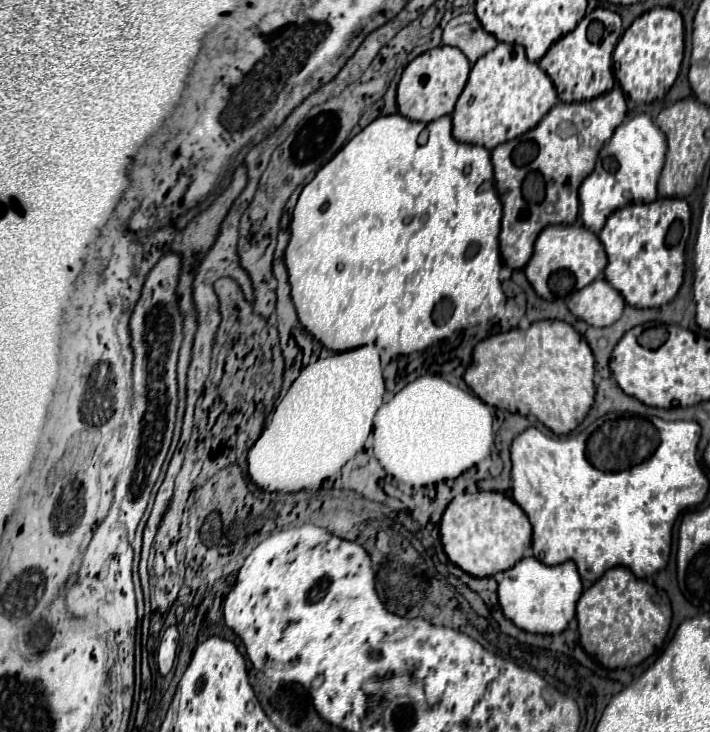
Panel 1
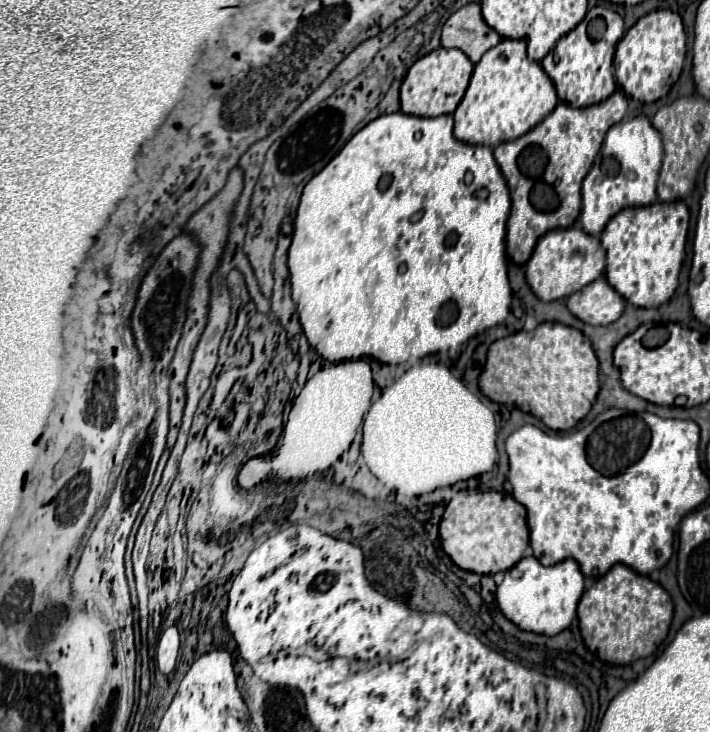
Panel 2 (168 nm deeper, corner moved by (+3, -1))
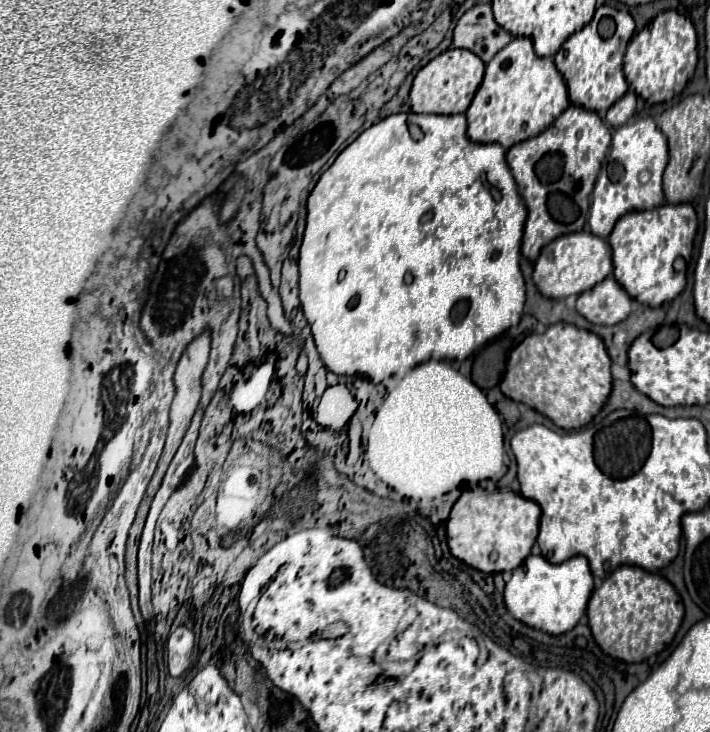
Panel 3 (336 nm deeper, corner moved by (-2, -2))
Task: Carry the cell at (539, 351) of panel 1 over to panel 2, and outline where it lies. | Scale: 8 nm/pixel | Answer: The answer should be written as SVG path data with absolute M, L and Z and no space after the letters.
M541 323L535 331L519 331L491 345L479 387L493 401L521 407L553 431L567 431L589 413L599 393L599 361L579 329Z

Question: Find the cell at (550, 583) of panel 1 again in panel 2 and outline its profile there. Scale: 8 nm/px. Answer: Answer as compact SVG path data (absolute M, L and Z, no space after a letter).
M523 557L517 565L505 571L505 577L497 587L497 603L503 615L517 627L541 635L557 635L573 621L581 593L583 573L575 559L565 559L557 565L543 567L535 557Z

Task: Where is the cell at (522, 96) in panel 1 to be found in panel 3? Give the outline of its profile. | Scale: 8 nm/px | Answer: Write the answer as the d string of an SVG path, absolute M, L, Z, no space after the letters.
M514 38L486 64L484 80L466 110L468 138L482 144L496 142L508 150L512 144L546 130L568 106L566 82L556 70L554 60L540 58L530 38Z

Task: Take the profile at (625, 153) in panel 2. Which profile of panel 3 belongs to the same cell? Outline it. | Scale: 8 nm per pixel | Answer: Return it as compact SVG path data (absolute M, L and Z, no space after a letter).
M652 118L632 119L624 126L616 128L610 152L602 162L602 170L592 192L588 214L590 230L606 240L616 220L626 212L656 208L658 204L664 204L662 174L666 164L668 164L666 136L662 136Z

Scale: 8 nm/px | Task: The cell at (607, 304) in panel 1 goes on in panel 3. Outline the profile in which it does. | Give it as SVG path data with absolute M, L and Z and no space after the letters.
M608 276L592 290L586 290L578 296L576 310L592 324L612 326L630 314L630 302L632 300L626 290L622 290L614 276Z

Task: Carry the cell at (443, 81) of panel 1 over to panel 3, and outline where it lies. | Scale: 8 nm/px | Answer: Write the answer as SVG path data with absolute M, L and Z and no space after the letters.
M450 48L430 60L424 68L418 70L412 90L410 90L410 104L412 112L416 114L462 114L470 106L482 76L484 76L486 64L470 50L458 50Z

